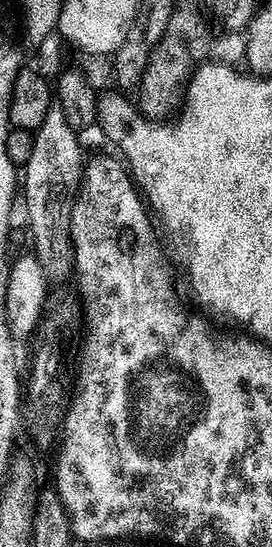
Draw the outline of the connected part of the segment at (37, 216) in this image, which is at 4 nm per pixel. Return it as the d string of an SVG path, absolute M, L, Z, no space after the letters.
M52 108L42 119L42 123L33 132L34 151L30 151L30 159L22 167L22 189L24 185L24 205L28 208L28 229L32 232L34 256L40 261L42 271L47 280L64 281L74 273L74 250L72 248L72 204L80 191L82 180L82 160L80 161L80 145L76 142L77 130L68 126L59 108Z

